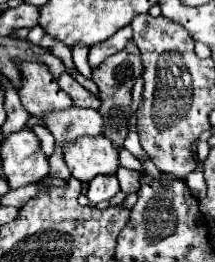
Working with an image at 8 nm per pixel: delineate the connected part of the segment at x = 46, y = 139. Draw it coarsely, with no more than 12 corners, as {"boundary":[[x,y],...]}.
{"boundary":[[41,125],[32,128],[49,159],[54,152],[55,139]]}

